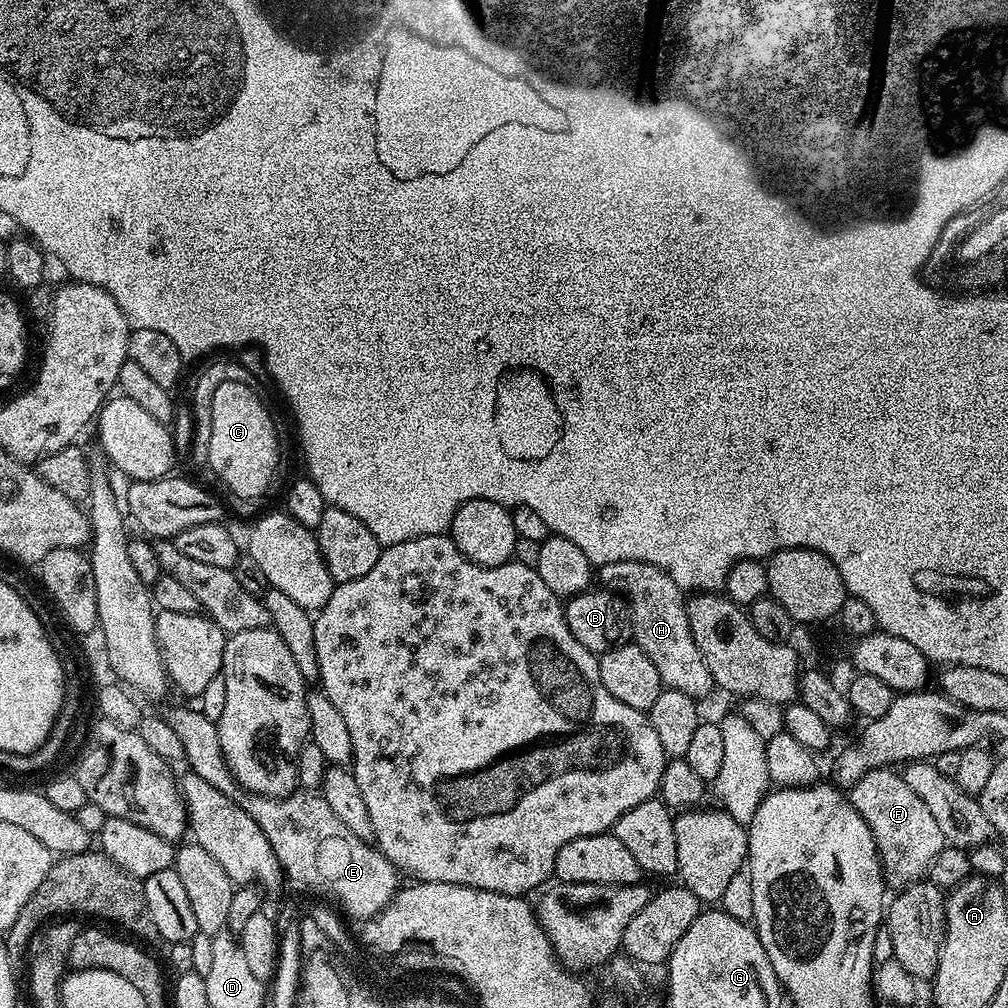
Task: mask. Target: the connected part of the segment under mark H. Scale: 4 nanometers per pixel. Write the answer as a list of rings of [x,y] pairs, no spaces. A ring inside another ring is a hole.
[[[623,560],[599,565],[598,584],[599,587],[626,598],[631,639],[639,648],[646,650],[646,658],[654,662],[664,688],[682,690],[682,694],[693,698],[701,698],[708,691],[713,691],[710,670],[698,646],[694,646],[694,634],[690,634],[686,593],[676,585],[672,573],[646,562]]]

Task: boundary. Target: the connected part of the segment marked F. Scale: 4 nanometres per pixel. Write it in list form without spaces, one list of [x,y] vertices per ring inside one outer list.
[[[891,767],[870,770],[857,784],[851,785],[850,799],[854,810],[870,826],[870,834],[874,834],[887,887],[899,890],[923,881],[946,841],[942,830],[938,830],[938,822],[926,810],[926,802],[906,786],[903,775]]]

